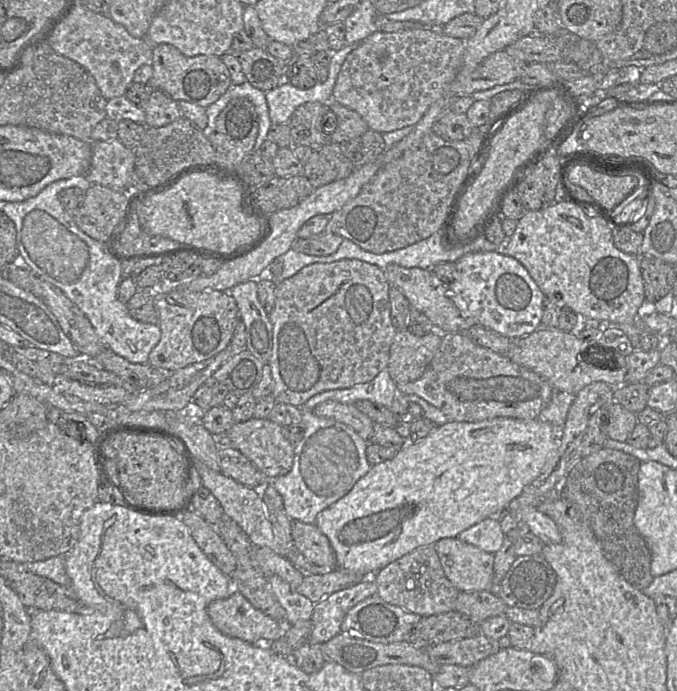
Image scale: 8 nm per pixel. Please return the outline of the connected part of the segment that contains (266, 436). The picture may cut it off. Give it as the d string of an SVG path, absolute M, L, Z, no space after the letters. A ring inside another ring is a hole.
M252 417L246 421L234 423L228 431L228 437L231 446L250 459L269 479L285 475L292 468L294 445L284 435L283 426L268 418Z

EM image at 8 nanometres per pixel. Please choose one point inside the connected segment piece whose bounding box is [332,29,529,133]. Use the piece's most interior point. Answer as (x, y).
(391, 80)

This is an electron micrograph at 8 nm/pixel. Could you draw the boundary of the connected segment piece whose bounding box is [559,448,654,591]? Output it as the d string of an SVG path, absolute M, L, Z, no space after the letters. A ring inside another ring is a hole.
M601 448L575 462L559 486L559 497L566 504L568 515L591 529L603 555L616 571L634 588L643 591L652 583L654 577L650 569L651 550L634 525L640 464L638 458L621 450Z

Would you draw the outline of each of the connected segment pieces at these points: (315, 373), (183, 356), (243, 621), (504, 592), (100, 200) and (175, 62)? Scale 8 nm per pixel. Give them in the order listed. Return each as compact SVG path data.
M358 259L313 263L276 284L274 308L269 314L273 326L272 352L267 362L274 380L272 394L276 403L301 407L317 393L369 382L387 369L396 333L391 322L389 288L383 270Z
M159 288L154 291L154 304L159 314L161 338L151 350L148 364L155 368L176 371L207 360L231 342L239 310L228 291L190 291L186 288Z
M239 591L212 601L207 612L224 635L250 644L276 641L286 629L285 624L256 609Z
M541 554L517 556L496 588L508 607L539 609L551 596L556 573Z
M91 185L73 215L75 223L91 238L108 243L112 231L124 214L129 194L128 191Z
M171 44L153 46L151 65L154 86L177 102L186 101L207 108L232 85L230 73L220 57L207 55L186 57Z

